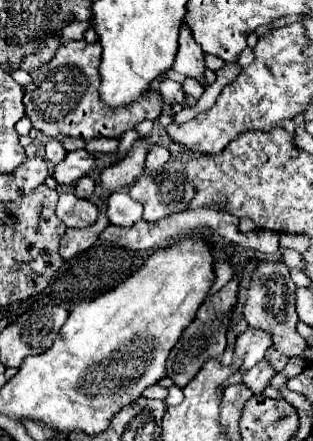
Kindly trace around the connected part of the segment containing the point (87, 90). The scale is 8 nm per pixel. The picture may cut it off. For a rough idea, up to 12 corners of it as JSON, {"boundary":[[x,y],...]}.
{"boundary":[[62,43],[24,107],[48,137],[120,137],[158,119],[158,93],[98,97],[98,43]]}

